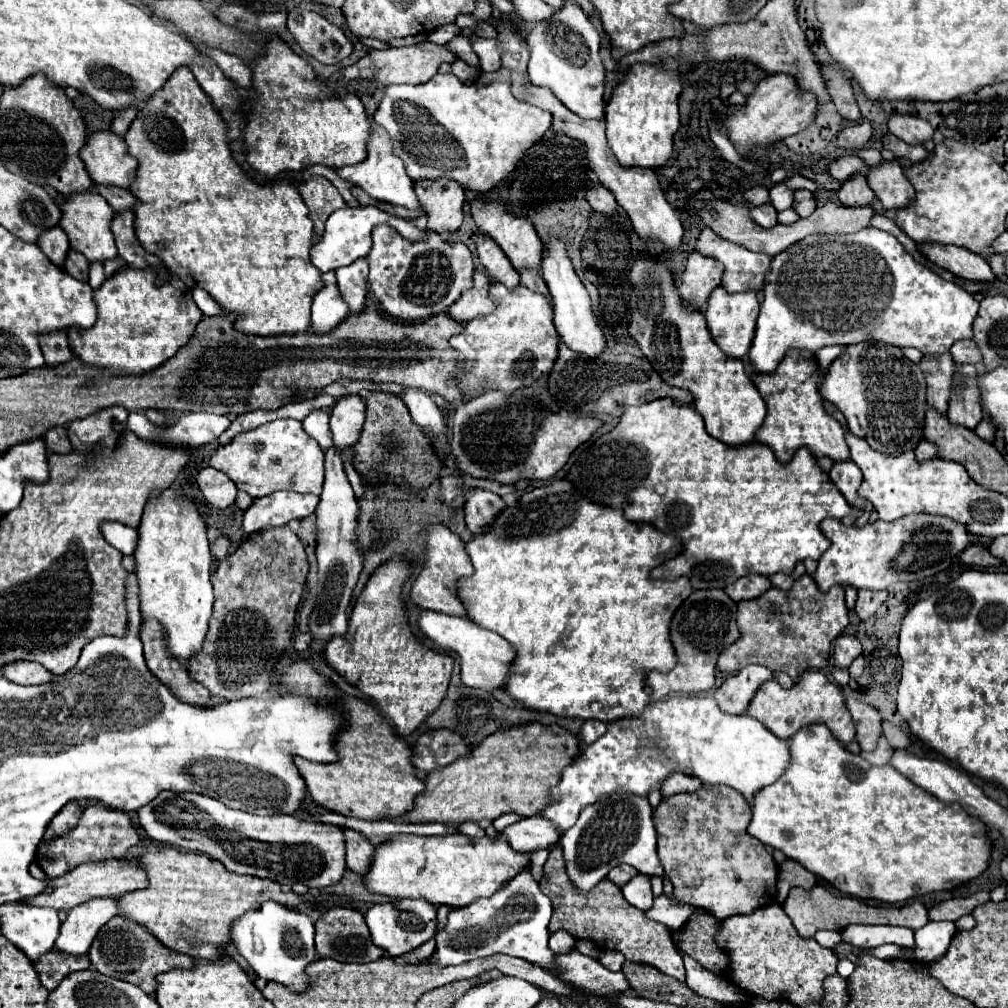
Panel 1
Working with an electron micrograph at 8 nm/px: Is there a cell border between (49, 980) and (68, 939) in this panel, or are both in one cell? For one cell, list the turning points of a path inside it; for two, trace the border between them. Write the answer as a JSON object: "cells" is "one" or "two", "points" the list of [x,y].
{"cells":"two","points":[[54,948],[56,948],[56,950],[59,950],[61,953],[76,955],[77,957],[79,955],[88,954]]}

